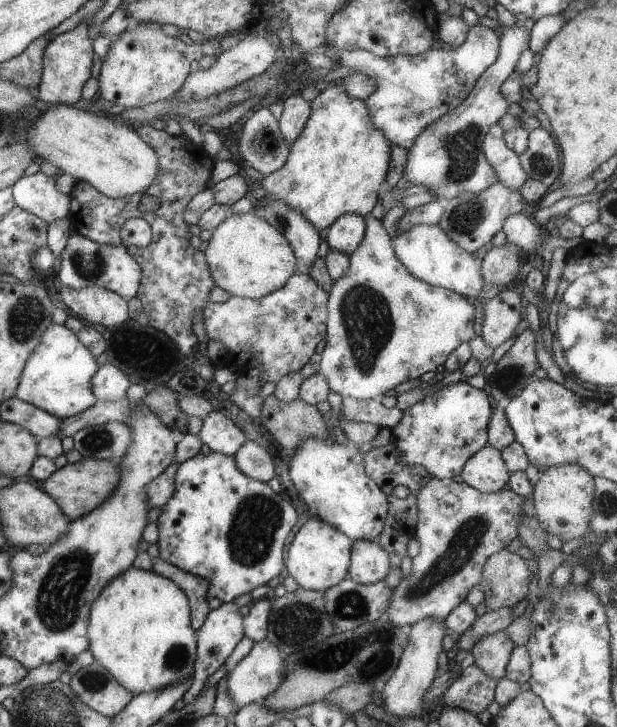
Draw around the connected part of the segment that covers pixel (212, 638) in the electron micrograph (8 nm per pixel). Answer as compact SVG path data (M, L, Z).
M231 601L221 604L218 608L212 609L206 617L204 624L197 632L197 659L193 666L193 679L190 688L184 694L181 703L193 703L199 699L201 692L205 689L207 678L224 665L224 661L236 645L242 640L245 632L243 616L240 607Z

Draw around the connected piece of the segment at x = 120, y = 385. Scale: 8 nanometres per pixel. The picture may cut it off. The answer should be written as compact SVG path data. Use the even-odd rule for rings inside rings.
M107 363L98 367L92 377L92 390L103 401L120 401L126 398L126 391L131 385L130 379L114 364Z

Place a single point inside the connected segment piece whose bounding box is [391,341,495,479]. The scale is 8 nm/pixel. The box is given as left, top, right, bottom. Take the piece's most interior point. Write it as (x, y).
(441, 432)

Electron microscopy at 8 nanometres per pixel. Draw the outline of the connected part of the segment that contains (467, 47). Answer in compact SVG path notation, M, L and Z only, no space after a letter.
M476 24L469 28L466 42L462 46L454 47L453 50L447 52L443 49L429 48L417 55L399 54L393 57L379 57L370 51L354 49L344 51L342 56L338 57L338 60L340 66L348 66L356 73L364 73L372 80L377 80L377 89L365 99L369 117L373 125L387 136L392 145L401 146L408 151L411 146L414 146L415 140L426 126L456 108L472 92L479 74L482 74L486 68L494 64L498 55L498 34L490 27Z

